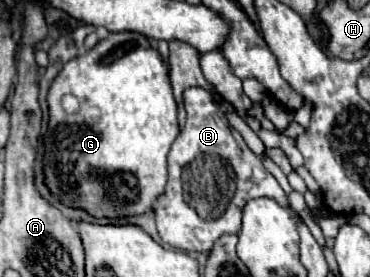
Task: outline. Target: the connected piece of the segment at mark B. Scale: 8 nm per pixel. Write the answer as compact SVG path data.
M189 87L183 99L187 123L169 151L169 181L165 193L153 203L153 211L165 243L181 251L209 251L219 237L237 235L241 211L249 199L273 197L281 205L289 205L289 201L275 177L229 125L225 113L205 89Z

